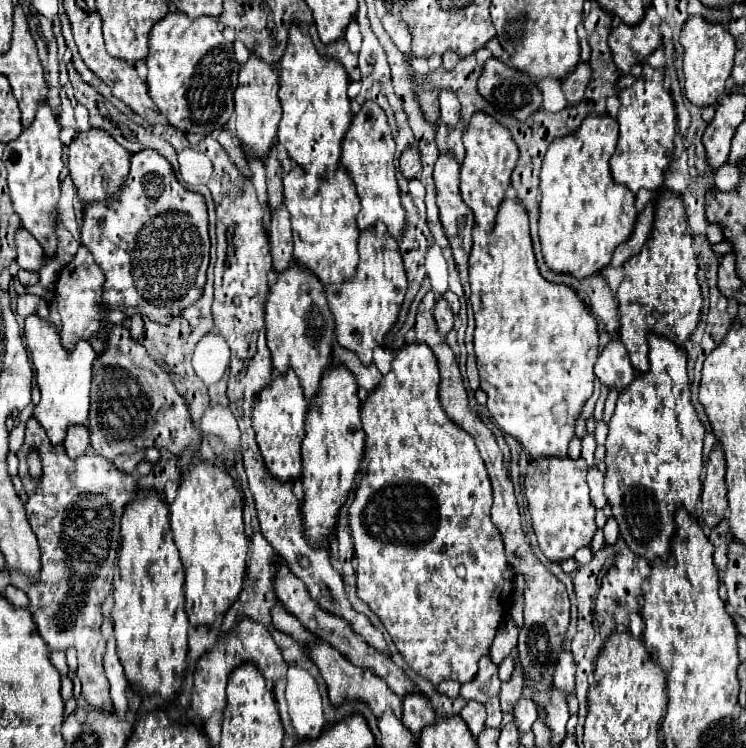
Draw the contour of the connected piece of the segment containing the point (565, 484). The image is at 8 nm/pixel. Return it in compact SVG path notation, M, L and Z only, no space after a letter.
M544 456L540 458L538 464L534 460L532 472L526 474L524 494L528 500L528 512L532 516L532 526L540 550L552 562L562 562L566 558L572 558L578 548L590 546L592 536L596 532L596 524L594 524L596 508L592 506L588 494L586 472L588 472L588 464L584 462L584 458L572 460L570 456L564 458Z

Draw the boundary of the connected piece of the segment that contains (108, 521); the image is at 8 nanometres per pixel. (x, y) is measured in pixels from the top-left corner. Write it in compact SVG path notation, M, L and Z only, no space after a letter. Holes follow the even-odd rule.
M30 418L26 426L26 440L24 446L18 452L20 460L20 478L24 482L24 490L28 494L28 502L24 504L26 516L30 522L32 532L38 538L40 546L40 580L32 584L26 576L14 576L10 580L16 588L24 590L30 598L30 612L34 616L34 622L38 626L38 634L44 638L50 650L66 650L74 646L78 650L78 676L82 680L82 694L84 698L94 706L106 706L112 708L110 700L110 684L104 674L102 666L102 654L106 648L104 636L100 634L102 624L102 612L100 606L106 600L106 596L112 592L112 576L114 576L114 564L116 564L116 552L120 548L120 518L124 514L126 504L130 504L136 498L136 480L130 474L120 472L110 460L104 460L98 454L88 454L78 460L70 460L66 456L66 450L54 446L44 428L38 424L38 420ZM30 450L38 450L40 462L42 462L42 476L40 480L34 480L28 472L28 454Z

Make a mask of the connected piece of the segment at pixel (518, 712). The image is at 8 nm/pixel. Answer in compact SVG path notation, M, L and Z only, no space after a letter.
M520 698L514 706L514 724L518 726L520 732L528 732L534 724L534 720L538 718L538 710L536 710L536 704L528 698Z

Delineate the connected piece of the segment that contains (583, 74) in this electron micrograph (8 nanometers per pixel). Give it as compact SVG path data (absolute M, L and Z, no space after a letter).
M580 62L576 66L576 70L562 82L562 90L566 94L568 104L576 104L584 96L584 90L586 90L588 82L590 82L590 64Z

